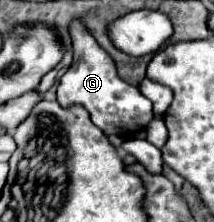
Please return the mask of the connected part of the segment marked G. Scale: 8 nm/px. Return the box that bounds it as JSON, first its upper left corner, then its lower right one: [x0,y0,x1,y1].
[58,22,152,136]

